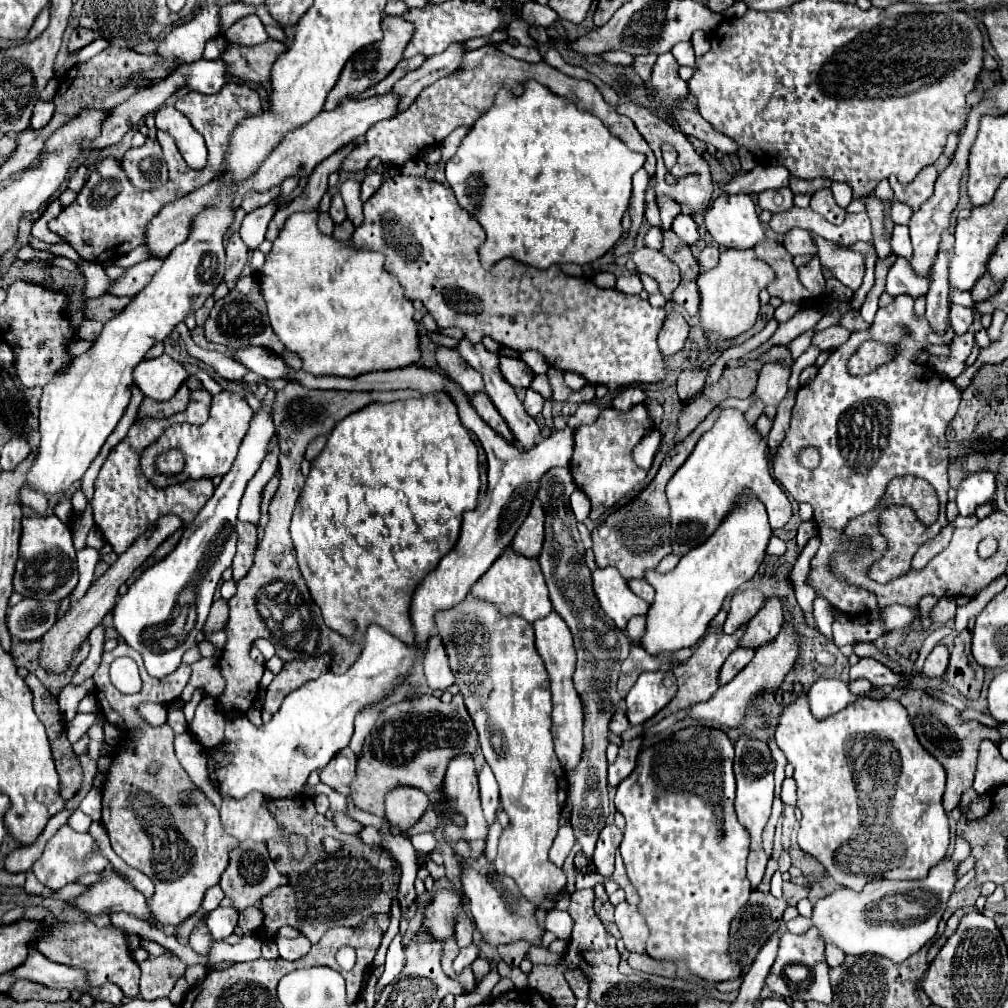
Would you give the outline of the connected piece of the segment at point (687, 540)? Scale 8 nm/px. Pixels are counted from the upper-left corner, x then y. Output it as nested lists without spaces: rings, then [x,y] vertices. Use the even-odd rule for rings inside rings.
[[[725,408],[713,428],[701,436],[689,460],[685,460],[667,484],[667,500],[671,508],[671,554],[685,556],[691,548],[703,544],[731,510],[735,496],[743,488],[751,488],[765,504],[773,530],[787,524],[791,518],[791,504],[769,472],[765,438],[745,422],[743,412]]]

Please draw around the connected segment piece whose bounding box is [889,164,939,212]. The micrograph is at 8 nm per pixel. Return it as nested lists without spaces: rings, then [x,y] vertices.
[[[931,164],[931,166],[925,166],[915,176],[915,180],[909,184],[901,184],[895,176],[889,176],[889,182],[895,192],[895,198],[905,202],[907,206],[911,206],[913,212],[917,212],[921,208],[921,204],[933,196],[933,184],[935,184],[937,176],[939,176],[937,168]]]

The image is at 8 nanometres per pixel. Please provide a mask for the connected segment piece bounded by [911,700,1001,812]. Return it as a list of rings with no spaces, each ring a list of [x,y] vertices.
[[[929,700],[929,706],[925,708],[925,704],[923,704],[923,710],[917,712],[921,718],[911,718],[911,724],[913,724],[915,734],[917,734],[919,742],[923,744],[923,748],[929,754],[933,754],[941,762],[945,772],[947,772],[947,786],[945,786],[945,794],[943,794],[943,808],[947,812],[951,812],[959,804],[959,798],[961,798],[965,786],[973,784],[979,742],[983,738],[989,738],[995,744],[999,744],[1001,736],[999,736],[999,732],[995,728],[987,728],[987,726],[983,726],[979,722],[961,722],[957,718],[957,710],[951,708],[951,706],[949,706],[949,714],[947,716],[945,716],[945,712],[947,712],[947,704]]]

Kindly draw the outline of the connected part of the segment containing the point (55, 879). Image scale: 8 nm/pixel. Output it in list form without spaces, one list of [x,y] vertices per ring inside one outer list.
[[[61,826],[55,836],[47,842],[41,858],[33,864],[31,872],[35,874],[35,878],[49,886],[51,890],[59,890],[69,882],[75,882],[79,876],[89,874],[89,872],[103,872],[109,866],[109,862],[99,854],[99,848],[95,844],[95,840],[91,838],[91,834],[81,834],[71,830],[69,826]]]

